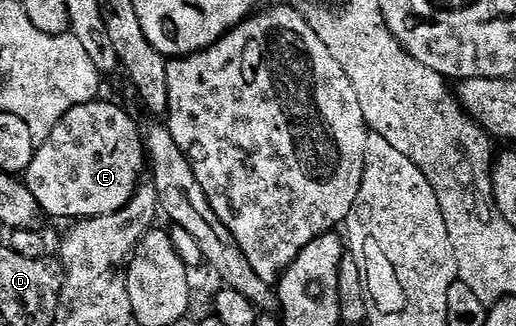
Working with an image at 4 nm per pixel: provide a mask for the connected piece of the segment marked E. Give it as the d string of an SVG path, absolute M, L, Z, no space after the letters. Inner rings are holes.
M97 99L71 109L50 131L50 135L36 146L36 154L22 180L33 192L43 212L52 217L101 217L110 215L135 195L146 173L146 154L142 142L142 131L120 105L111 105L105 99Z

